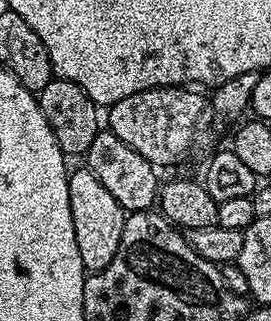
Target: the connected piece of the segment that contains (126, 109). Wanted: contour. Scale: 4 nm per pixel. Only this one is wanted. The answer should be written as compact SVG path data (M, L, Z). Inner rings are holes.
M158 86L149 88L141 92L133 92L133 96L125 96L125 100L117 100L105 114L105 126L112 134L117 136L117 140L125 140L133 152L141 152L145 160L149 160L156 168L171 166L174 162L179 162L187 154L187 149L191 146L191 141L195 138L195 125L199 122L199 117L205 114L205 98L198 94L198 89L187 86Z

